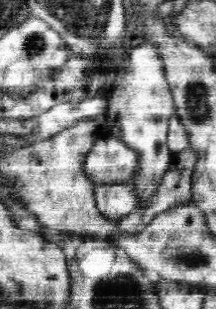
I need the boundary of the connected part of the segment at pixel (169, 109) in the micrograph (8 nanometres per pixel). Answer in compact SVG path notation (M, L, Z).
M142 43L132 47L126 55L125 66L120 82L114 82L110 102L105 117L108 133L124 140L126 144L141 149L144 153L144 163L133 176L139 191L143 194L143 202L150 198L156 184L162 178L162 172L168 168L173 153L167 144L169 122L177 114L177 104L173 99L169 81L166 78L164 64L156 47L150 43Z

